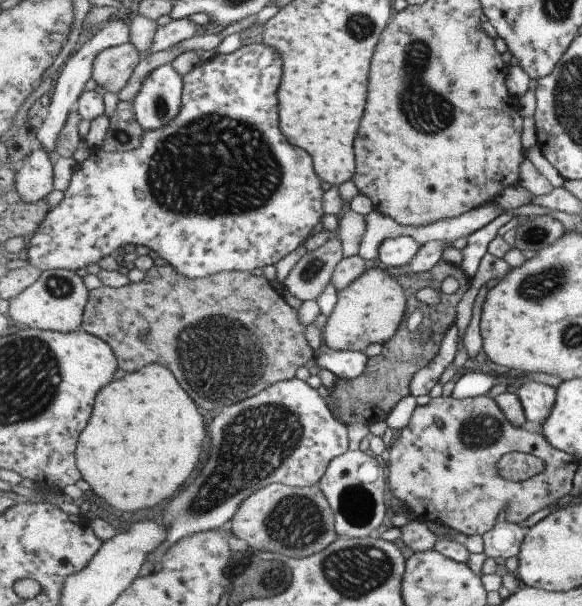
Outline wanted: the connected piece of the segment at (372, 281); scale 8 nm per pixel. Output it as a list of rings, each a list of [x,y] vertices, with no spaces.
[[[372,268],[356,283],[338,294],[337,304],[323,328],[330,350],[364,350],[372,343],[388,343],[400,329],[407,312],[405,291],[386,269]]]

